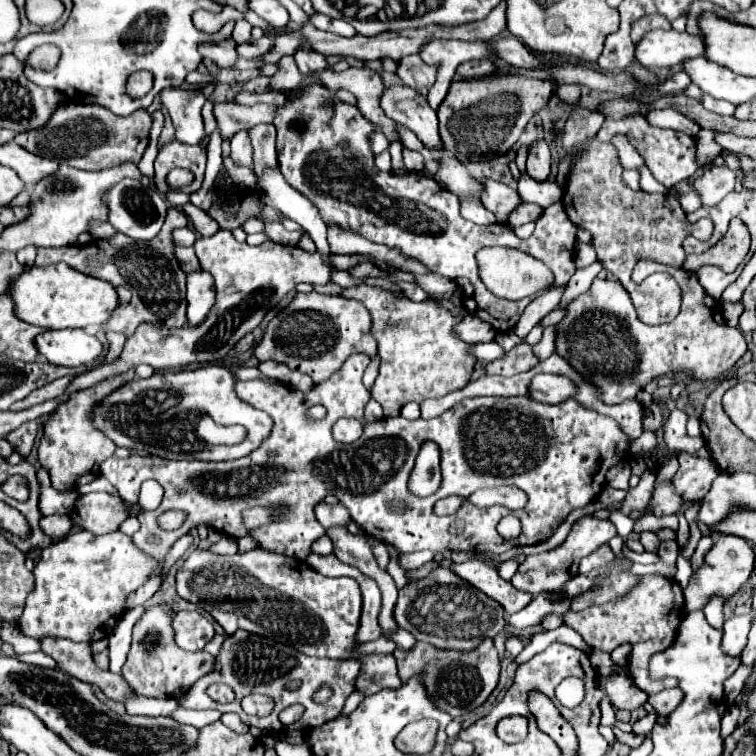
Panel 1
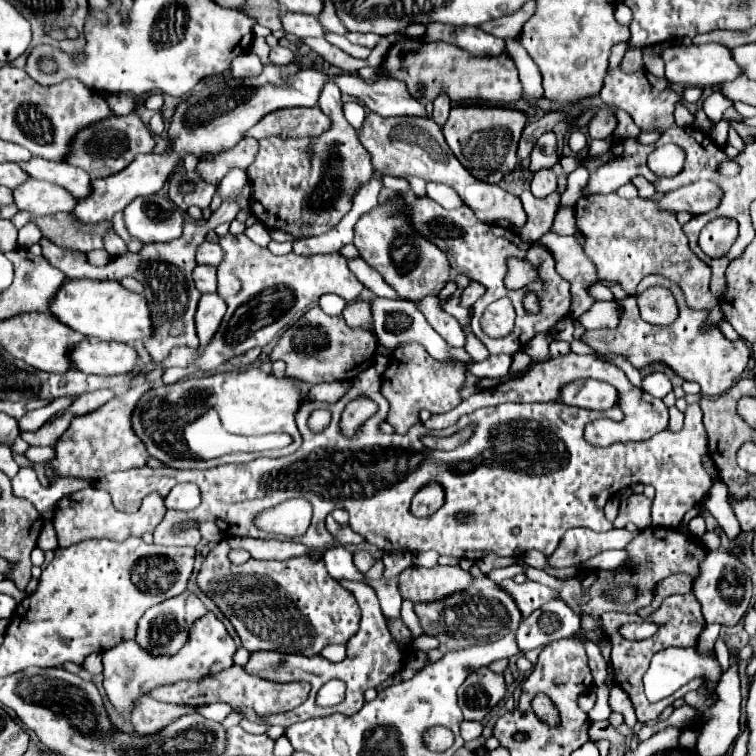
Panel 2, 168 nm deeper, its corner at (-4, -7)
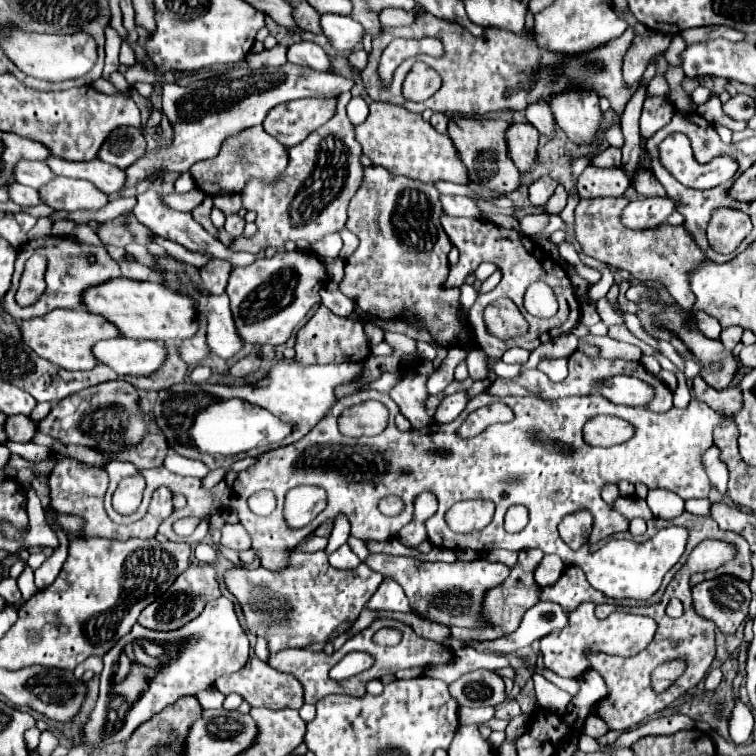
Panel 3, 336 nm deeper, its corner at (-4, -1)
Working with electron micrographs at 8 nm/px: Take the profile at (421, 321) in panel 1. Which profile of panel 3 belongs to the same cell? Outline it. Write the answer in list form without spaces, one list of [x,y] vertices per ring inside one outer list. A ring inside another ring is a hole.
[[[422,361],[416,367],[408,367],[404,381],[398,383],[390,391],[390,397],[400,407],[400,413],[412,423],[414,429],[420,429],[420,427],[426,427],[432,423],[432,417],[428,417],[428,413],[424,409],[424,401],[428,399],[426,379],[428,379],[430,371],[434,371],[432,361]]]

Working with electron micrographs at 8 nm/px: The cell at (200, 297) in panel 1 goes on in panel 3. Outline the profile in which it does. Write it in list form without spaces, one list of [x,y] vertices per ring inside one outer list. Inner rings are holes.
[[[224,293],[220,297],[208,297],[206,305],[202,307],[202,313],[206,315],[208,323],[210,351],[226,361],[232,359],[244,347],[244,341],[236,331],[232,311],[228,305],[228,295]]]

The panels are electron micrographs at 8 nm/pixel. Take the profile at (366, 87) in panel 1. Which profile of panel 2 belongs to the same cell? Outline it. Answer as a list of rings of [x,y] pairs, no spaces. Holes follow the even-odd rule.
[[[368,113],[360,141],[370,151],[374,169],[386,175],[392,173],[396,177],[416,175],[416,177],[422,177],[424,181],[444,183],[462,197],[462,201],[474,211],[474,215],[480,221],[492,223],[496,219],[506,219],[514,227],[526,225],[526,213],[520,205],[520,199],[498,185],[484,183],[484,181],[478,181],[476,177],[470,177],[470,173],[462,169],[454,153],[450,153],[450,147],[444,141],[442,129],[432,119],[420,119],[420,117],[388,117],[386,119],[386,117],[378,117],[376,113]]]

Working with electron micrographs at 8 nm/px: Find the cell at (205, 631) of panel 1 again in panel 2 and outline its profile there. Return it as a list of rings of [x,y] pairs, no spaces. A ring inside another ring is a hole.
[[[206,613],[198,621],[194,621],[186,645],[174,657],[154,657],[140,649],[136,641],[122,641],[114,649],[102,653],[104,657],[104,689],[114,703],[114,707],[128,719],[134,701],[140,695],[150,693],[154,687],[164,683],[176,683],[182,679],[202,679],[206,673],[214,673],[232,665],[232,655],[236,645],[232,637],[226,633],[224,625],[214,617],[214,613]]]

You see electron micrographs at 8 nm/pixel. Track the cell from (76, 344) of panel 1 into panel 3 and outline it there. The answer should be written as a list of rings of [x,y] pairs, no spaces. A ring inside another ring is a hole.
[[[108,339],[94,345],[94,355],[100,363],[112,367],[118,375],[152,375],[166,361],[166,347],[158,341],[140,339]]]

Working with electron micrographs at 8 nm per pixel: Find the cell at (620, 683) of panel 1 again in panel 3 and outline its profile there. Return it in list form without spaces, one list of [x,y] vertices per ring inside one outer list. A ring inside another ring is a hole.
[[[590,715],[588,719],[586,719],[586,723],[584,723],[584,729],[582,729],[582,733],[586,733],[586,735],[590,735],[590,737],[600,737],[600,735],[604,735],[608,731],[608,727],[606,727],[606,723],[598,717],[598,715]]]

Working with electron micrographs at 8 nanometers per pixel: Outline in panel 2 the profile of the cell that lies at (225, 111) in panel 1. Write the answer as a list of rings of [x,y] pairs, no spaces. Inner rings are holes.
[[[294,107],[282,109],[262,117],[258,125],[248,129],[246,137],[262,139],[268,135],[278,137],[320,137],[332,127],[332,121],[318,107]]]

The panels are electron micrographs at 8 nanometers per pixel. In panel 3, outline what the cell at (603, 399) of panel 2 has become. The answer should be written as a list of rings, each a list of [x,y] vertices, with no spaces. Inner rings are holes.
[[[614,377],[602,387],[600,393],[608,397],[612,403],[642,407],[652,401],[654,387],[636,377]]]

